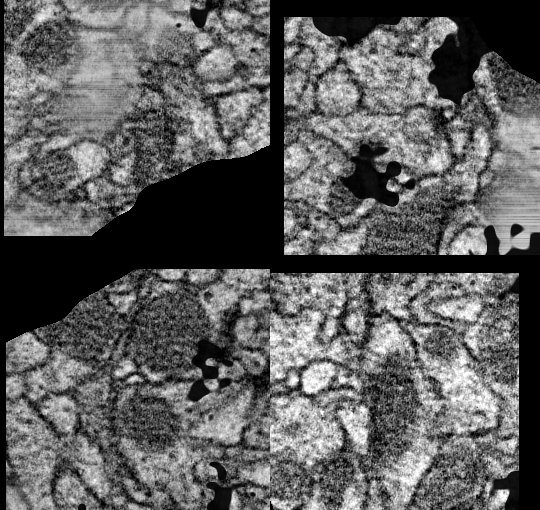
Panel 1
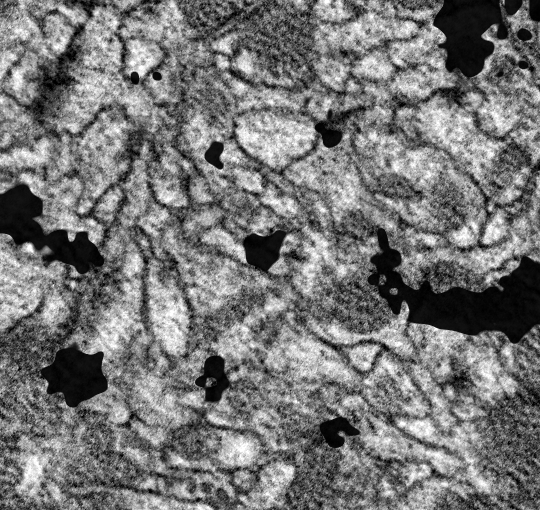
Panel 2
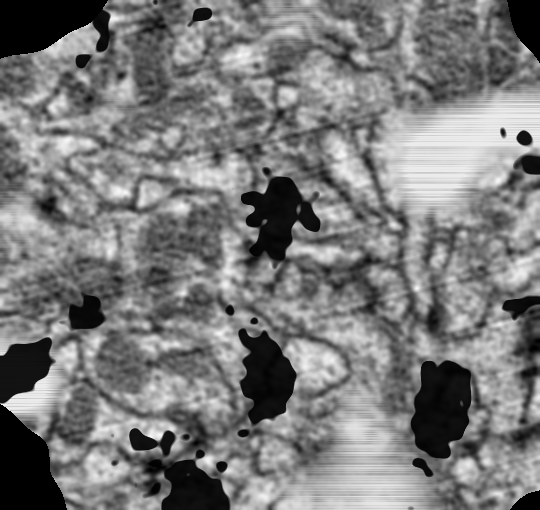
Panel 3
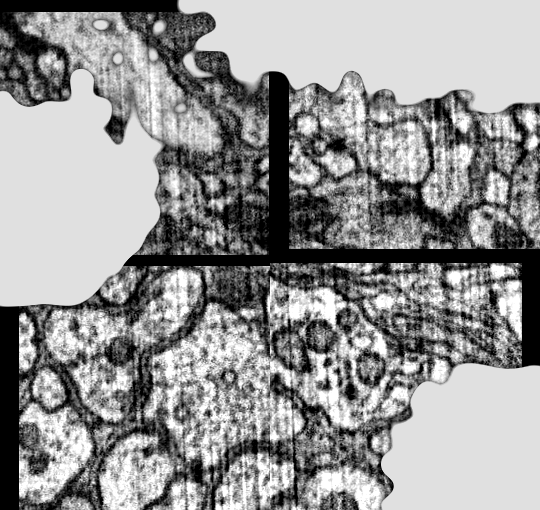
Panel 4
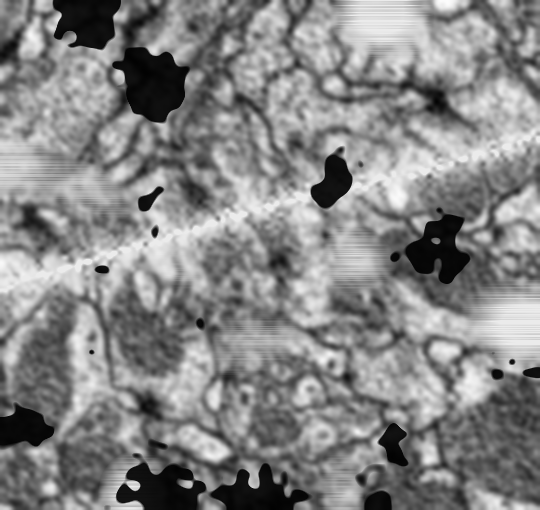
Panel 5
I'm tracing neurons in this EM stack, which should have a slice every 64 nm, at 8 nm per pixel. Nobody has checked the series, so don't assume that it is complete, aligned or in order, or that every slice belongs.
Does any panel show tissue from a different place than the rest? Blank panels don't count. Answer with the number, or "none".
4

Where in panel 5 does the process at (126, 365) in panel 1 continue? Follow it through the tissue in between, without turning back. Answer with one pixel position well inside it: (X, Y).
(233, 44)

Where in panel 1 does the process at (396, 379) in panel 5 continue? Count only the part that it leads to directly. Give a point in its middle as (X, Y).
(174, 38)

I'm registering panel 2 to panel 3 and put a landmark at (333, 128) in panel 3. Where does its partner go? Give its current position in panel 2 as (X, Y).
(167, 353)

